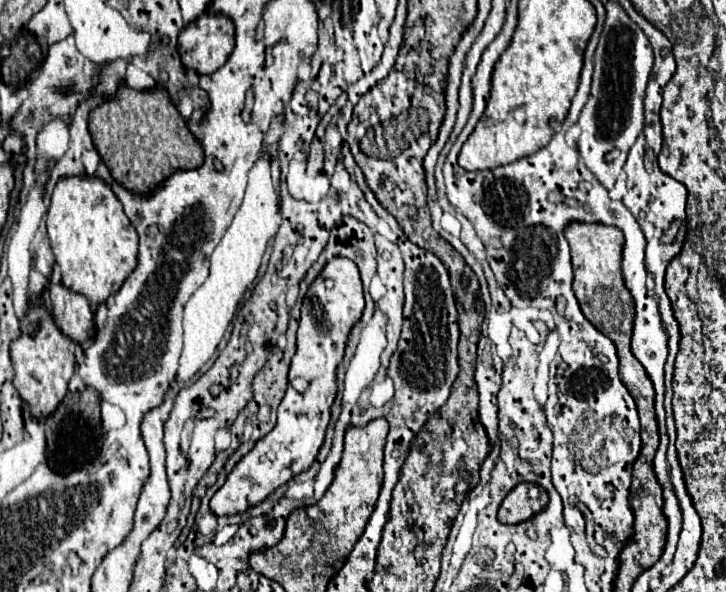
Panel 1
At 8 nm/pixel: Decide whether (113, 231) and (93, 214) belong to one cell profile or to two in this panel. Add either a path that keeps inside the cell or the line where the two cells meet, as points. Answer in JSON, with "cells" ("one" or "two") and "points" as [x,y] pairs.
{"cells":"one","points":[[102,225]]}

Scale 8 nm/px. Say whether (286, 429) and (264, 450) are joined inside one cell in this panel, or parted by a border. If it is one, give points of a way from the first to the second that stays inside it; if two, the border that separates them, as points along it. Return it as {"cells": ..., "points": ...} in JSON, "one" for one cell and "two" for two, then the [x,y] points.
{"cells":"one","points":[[274,436]]}

